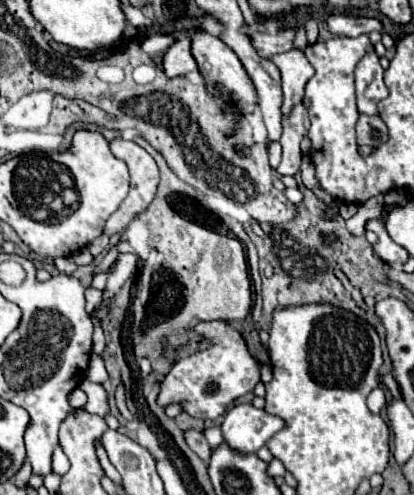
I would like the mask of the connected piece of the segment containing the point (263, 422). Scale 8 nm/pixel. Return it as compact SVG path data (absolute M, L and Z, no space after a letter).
M241 403L229 409L221 425L225 441L241 453L257 453L279 429L283 429L281 417L257 409L251 403Z

